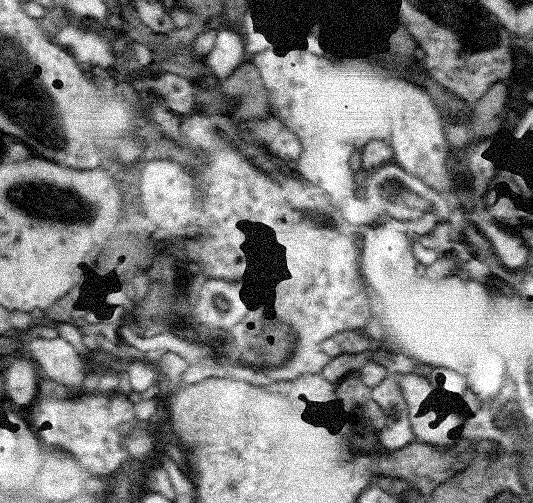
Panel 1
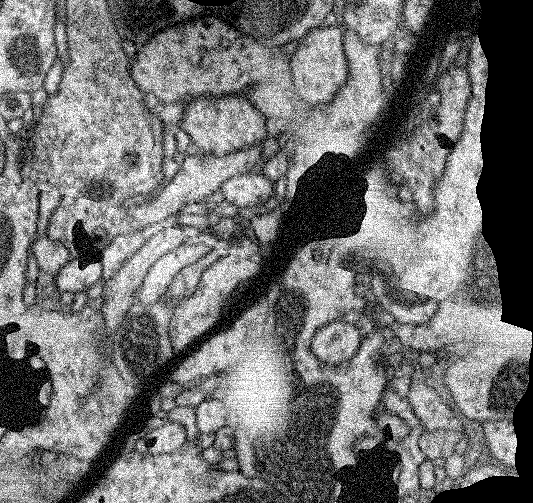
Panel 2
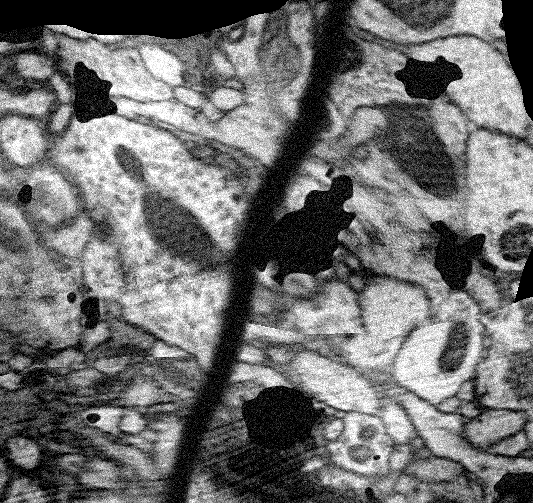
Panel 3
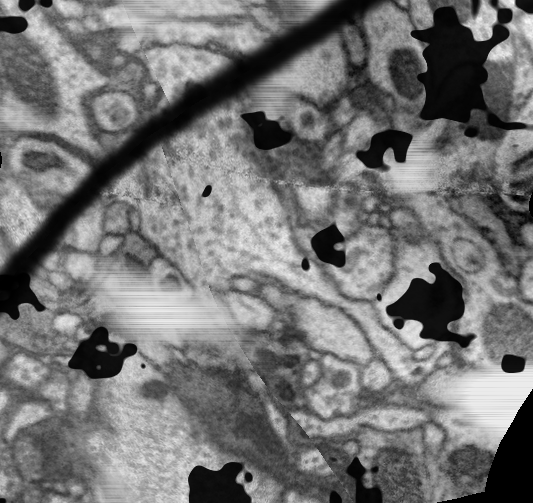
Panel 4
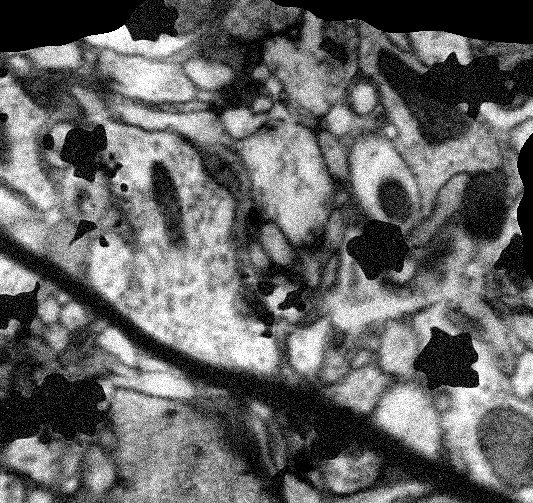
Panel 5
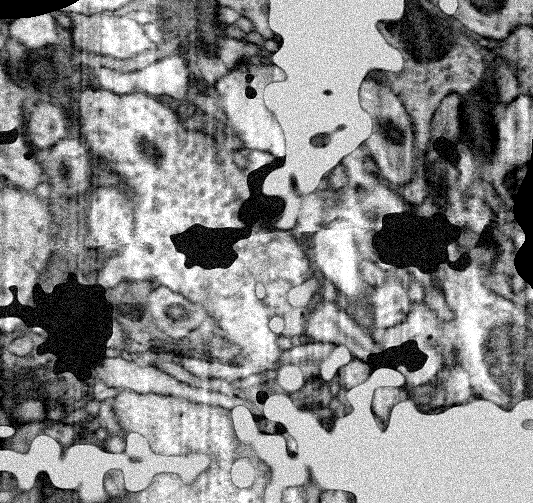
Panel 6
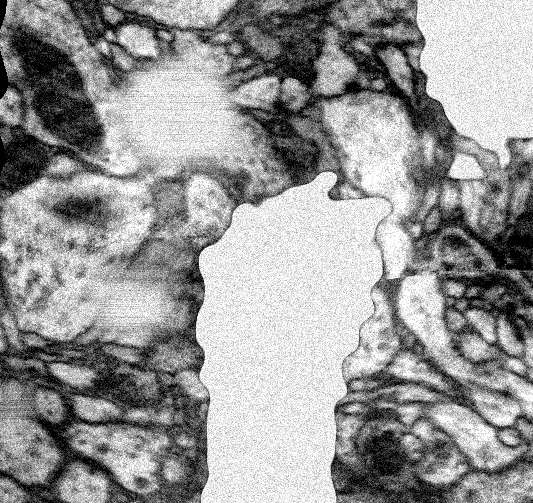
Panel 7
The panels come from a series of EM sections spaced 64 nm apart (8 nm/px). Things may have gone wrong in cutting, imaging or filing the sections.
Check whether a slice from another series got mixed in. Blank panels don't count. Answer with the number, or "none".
2

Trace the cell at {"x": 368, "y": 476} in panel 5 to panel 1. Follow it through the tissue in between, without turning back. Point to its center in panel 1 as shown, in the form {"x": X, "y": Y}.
{"x": 398, "y": 435}

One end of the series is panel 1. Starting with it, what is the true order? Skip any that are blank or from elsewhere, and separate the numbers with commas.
1, 7, 6, 5, 4, 3

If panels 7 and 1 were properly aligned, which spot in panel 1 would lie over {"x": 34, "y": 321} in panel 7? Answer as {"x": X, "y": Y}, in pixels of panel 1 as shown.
{"x": 11, "y": 291}

